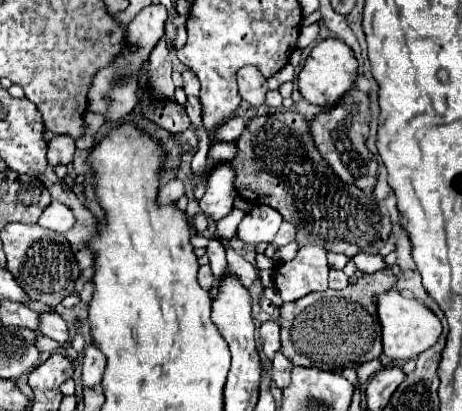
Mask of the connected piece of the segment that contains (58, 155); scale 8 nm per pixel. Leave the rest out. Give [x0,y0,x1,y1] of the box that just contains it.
[47,135,75,165]

